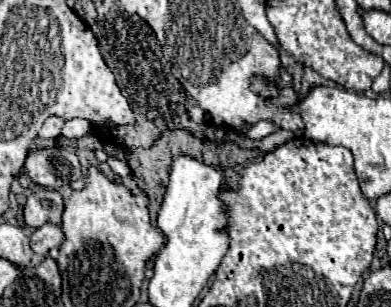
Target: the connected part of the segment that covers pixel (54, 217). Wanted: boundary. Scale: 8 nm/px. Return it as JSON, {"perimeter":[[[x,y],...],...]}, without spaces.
{"perimeter":[[[38,189],[28,195],[24,205],[24,223],[28,227],[42,227],[44,223],[58,225],[64,211],[62,195],[54,189]]]}

